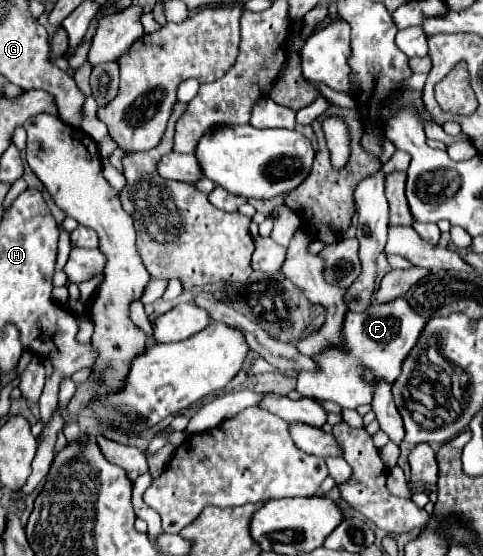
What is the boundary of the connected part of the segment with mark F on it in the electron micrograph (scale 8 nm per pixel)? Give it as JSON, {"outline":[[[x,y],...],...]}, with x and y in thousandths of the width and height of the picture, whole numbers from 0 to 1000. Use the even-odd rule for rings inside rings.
{"outline":[[[818,536],[810,543],[768,543],[760,558],[731,561],[718,558],[710,576],[710,622],[685,622],[673,633],[648,637],[656,655],[652,669],[623,669],[615,680],[615,705],[636,716],[685,719],[706,734],[741,734],[747,727],[768,727],[772,691],[756,687],[752,669],[768,669],[776,683],[805,683],[805,691],[826,676],[830,651],[855,626],[867,597],[876,594],[880,572],[867,568],[843,543],[843,536]]]}

